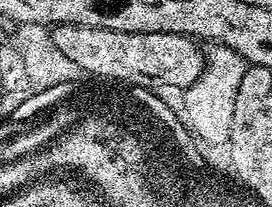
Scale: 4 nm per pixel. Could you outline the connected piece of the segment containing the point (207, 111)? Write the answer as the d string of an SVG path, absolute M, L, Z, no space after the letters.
M213 45L204 54L204 69L198 81L184 90L181 109L184 124L199 142L227 140L231 135L231 111L235 111L235 95L243 72L241 56L226 45Z

